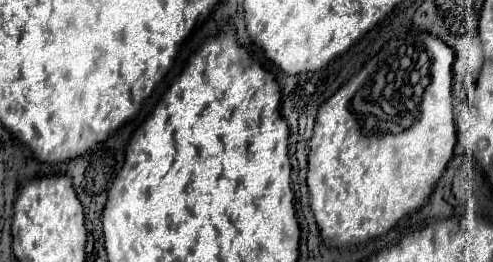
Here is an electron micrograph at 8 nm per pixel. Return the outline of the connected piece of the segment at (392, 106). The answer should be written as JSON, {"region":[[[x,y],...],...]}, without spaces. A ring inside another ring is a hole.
{"region":[[[428,32],[408,36],[416,42],[388,42],[366,68],[352,76],[322,108],[318,108],[308,154],[310,206],[326,242],[332,246],[360,244],[382,236],[402,216],[414,212],[430,196],[456,144],[452,106],[454,52]]]}

